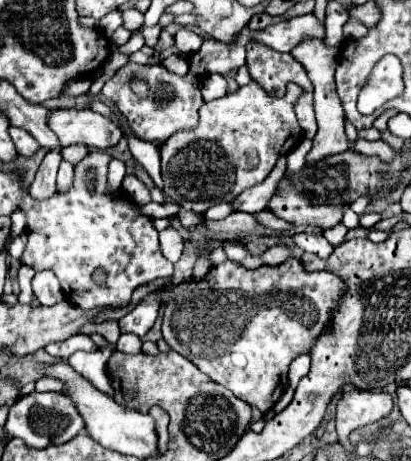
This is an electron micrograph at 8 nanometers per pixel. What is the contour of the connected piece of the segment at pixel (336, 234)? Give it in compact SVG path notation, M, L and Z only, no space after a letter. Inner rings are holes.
M338 224L336 228L332 228L332 230L326 230L326 232L322 232L326 238L328 238L328 242L332 244L332 246L338 246L340 242L344 242L344 236L346 236L346 228L342 226L342 224Z

